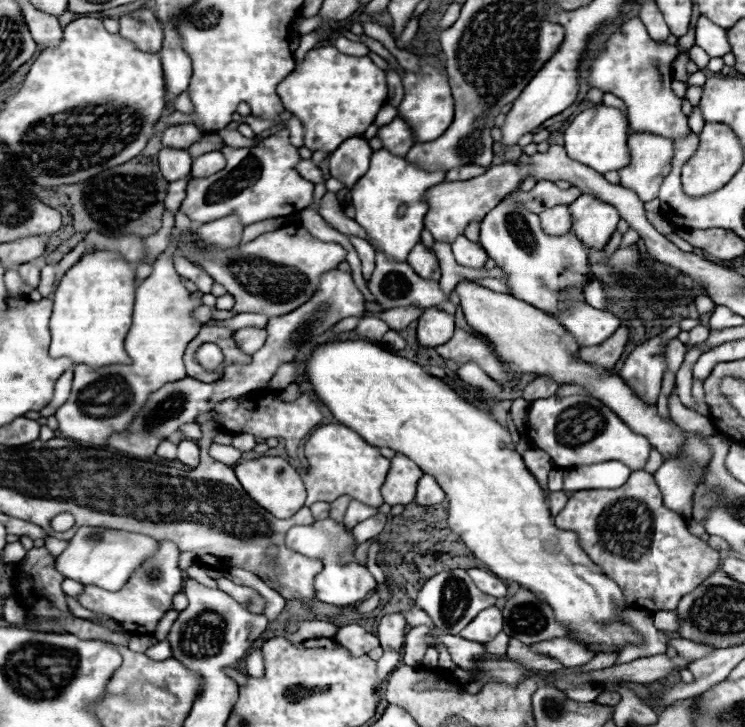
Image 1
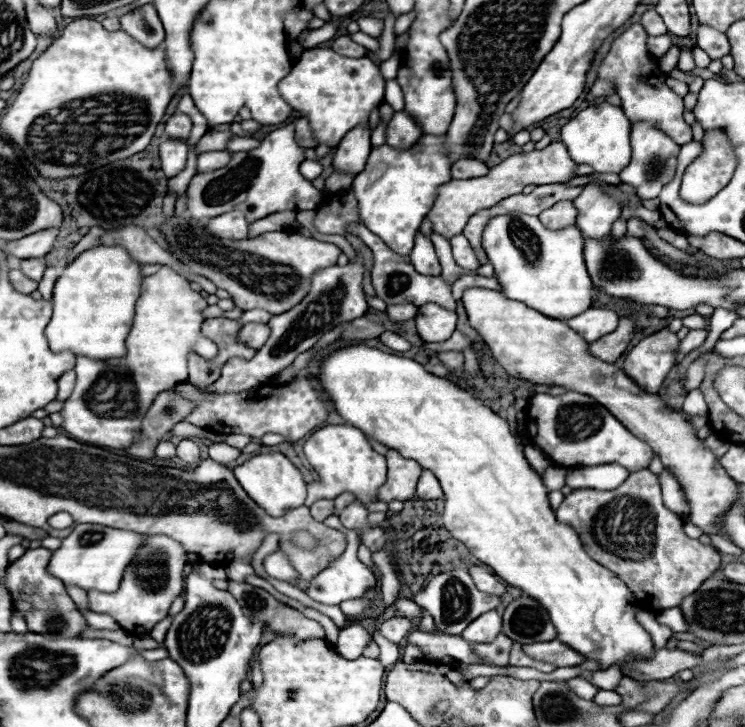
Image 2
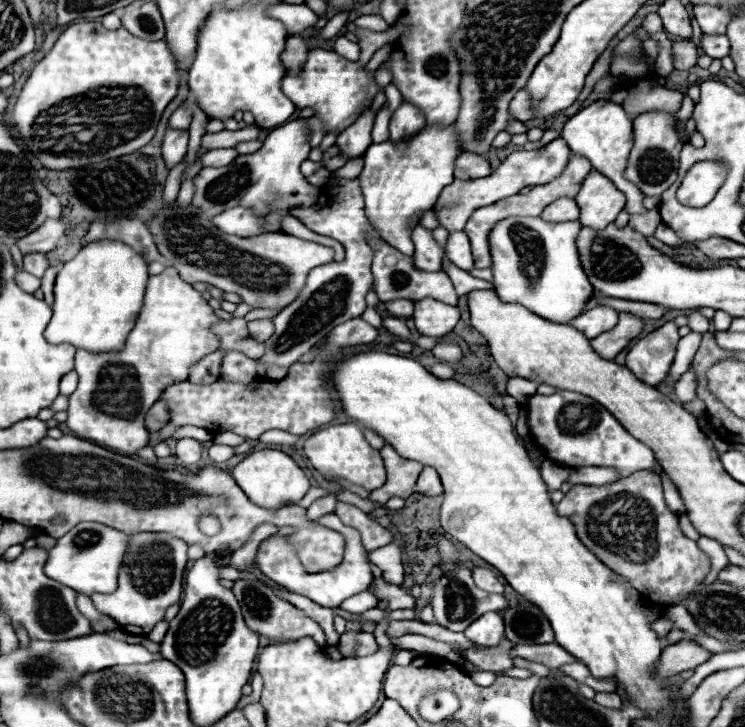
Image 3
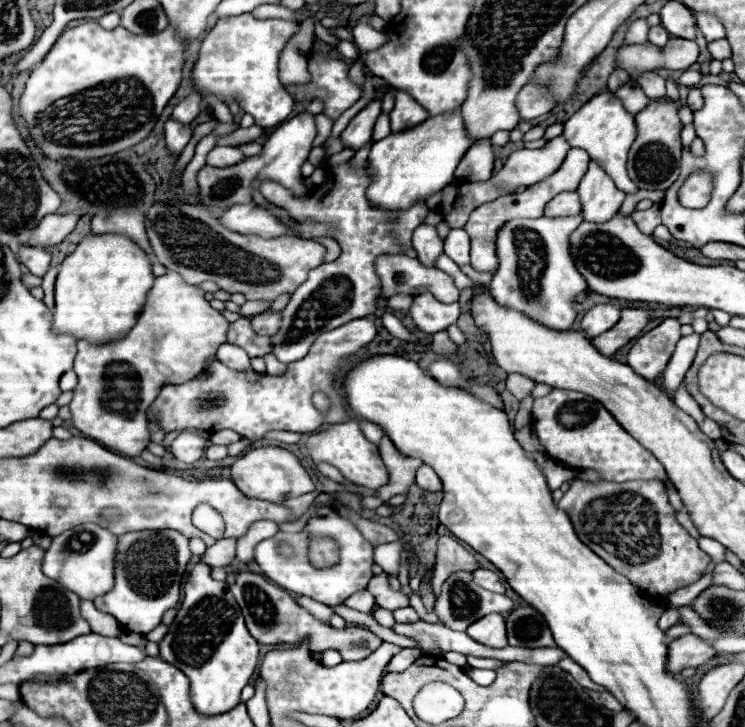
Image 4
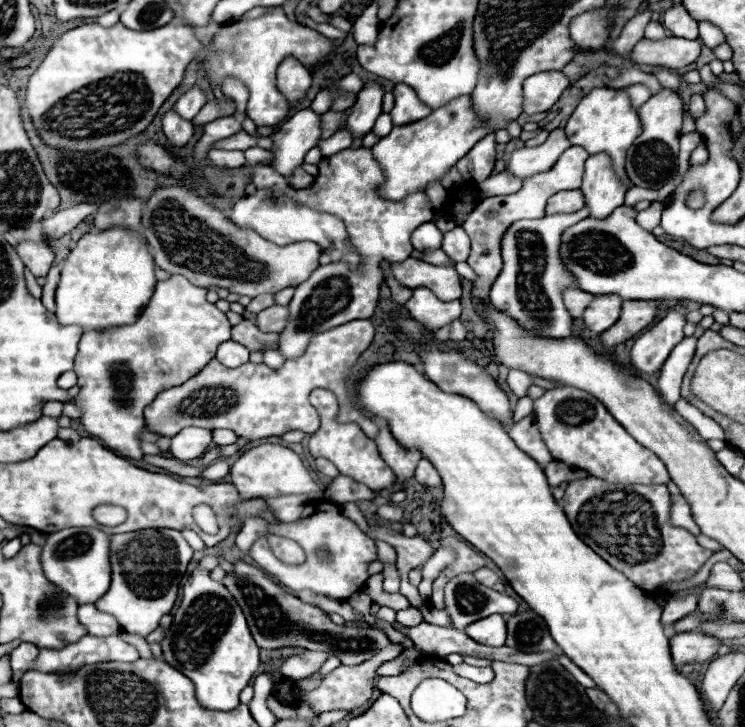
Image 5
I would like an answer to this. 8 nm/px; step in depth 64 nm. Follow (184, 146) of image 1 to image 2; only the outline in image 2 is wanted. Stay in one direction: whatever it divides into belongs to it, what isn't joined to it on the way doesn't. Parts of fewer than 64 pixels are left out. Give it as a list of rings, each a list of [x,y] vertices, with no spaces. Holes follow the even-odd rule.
[[[176,112],[168,122],[166,122],[166,136],[168,138],[176,138],[186,142],[190,138],[190,130],[192,130],[192,120],[186,114]]]

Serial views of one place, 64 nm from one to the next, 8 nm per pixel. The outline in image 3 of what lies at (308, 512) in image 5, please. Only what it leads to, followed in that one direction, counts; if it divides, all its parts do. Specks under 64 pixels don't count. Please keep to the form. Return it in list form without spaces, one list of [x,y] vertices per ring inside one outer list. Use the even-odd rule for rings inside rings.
[[[335,513],[322,516],[322,518],[318,520],[318,524],[322,524],[322,526],[326,526],[326,528],[332,528],[332,530],[336,530],[336,532],[340,532],[340,534],[344,536],[344,540],[346,540],[346,550],[344,550],[344,558],[342,558],[340,566],[336,566],[336,568],[332,568],[332,570],[326,570],[326,572],[306,574],[304,568],[302,568],[302,564],[296,562],[296,552],[294,552],[294,548],[288,544],[286,536],[274,536],[274,538],[262,542],[260,548],[258,548],[256,564],[258,564],[258,568],[260,568],[270,580],[274,580],[276,584],[288,588],[290,592],[308,596],[310,600],[314,600],[314,602],[320,604],[320,606],[336,608],[336,606],[340,606],[346,598],[368,590],[368,588],[372,586],[372,582],[374,582],[374,576],[372,576],[370,566],[368,566],[368,562],[366,562],[366,550],[364,550],[364,546],[362,546],[362,542],[360,542],[358,530],[354,530],[354,528],[350,528],[350,526],[344,526]]]

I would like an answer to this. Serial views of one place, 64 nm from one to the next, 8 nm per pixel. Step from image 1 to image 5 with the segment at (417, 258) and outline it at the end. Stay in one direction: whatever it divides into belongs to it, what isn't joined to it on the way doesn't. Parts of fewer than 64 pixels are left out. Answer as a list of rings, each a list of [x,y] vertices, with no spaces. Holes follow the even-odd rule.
[[[424,222],[412,232],[412,246],[420,252],[438,250],[440,242],[442,242],[442,232],[432,222]]]

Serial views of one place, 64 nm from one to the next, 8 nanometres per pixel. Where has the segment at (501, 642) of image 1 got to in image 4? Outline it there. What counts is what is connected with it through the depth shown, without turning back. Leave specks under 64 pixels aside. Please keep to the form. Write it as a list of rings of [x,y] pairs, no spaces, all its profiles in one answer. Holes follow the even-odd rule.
[[[466,656],[466,658],[468,658],[468,666],[484,668],[484,670],[498,670],[500,666],[506,664],[506,662],[496,660],[496,658],[476,658],[476,656]]]

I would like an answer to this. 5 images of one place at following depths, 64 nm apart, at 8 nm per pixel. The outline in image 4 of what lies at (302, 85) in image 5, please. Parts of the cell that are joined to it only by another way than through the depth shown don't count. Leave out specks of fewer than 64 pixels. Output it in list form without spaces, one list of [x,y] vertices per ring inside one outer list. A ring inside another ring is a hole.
[[[304,20],[300,30],[292,36],[286,48],[280,54],[280,82],[286,84],[304,84],[308,82],[308,52],[314,42],[314,22]]]

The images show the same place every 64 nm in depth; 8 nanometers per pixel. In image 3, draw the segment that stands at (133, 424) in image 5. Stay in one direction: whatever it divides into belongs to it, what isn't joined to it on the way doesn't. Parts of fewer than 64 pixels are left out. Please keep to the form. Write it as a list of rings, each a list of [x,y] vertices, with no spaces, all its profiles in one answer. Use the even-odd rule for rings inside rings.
[[[166,268],[162,274],[150,276],[136,326],[128,334],[124,348],[106,354],[76,352],[74,370],[80,380],[74,394],[68,398],[66,426],[76,438],[132,456],[150,440],[150,434],[144,428],[148,408],[170,384],[188,378],[194,360],[218,350],[218,338],[210,332],[214,322],[218,322],[214,310],[198,290],[176,274],[176,270]]]

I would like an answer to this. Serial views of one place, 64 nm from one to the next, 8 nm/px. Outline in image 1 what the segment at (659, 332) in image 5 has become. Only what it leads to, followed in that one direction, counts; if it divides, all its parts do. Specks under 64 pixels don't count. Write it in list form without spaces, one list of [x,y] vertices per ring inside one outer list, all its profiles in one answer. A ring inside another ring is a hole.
[[[652,338],[640,344],[624,362],[618,372],[620,378],[630,386],[630,390],[644,400],[646,404],[656,404],[660,394],[662,374],[666,370],[666,344],[660,344],[660,338]]]

